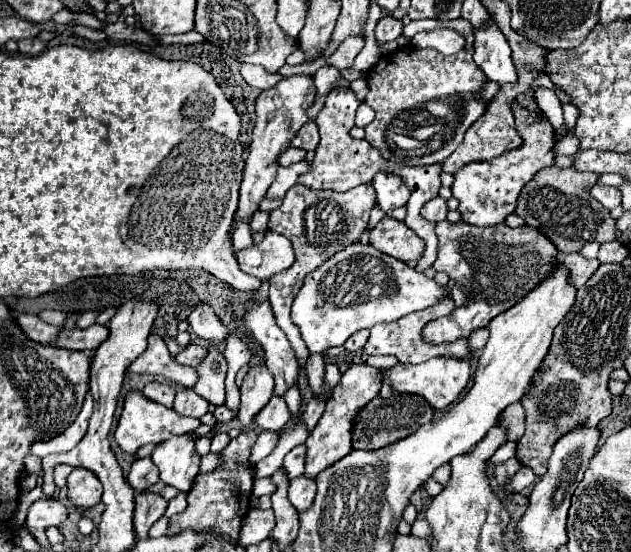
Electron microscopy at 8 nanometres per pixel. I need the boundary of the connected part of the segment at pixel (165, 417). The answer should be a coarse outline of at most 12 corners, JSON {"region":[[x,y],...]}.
{"region":[[140,391],[126,395],[114,433],[134,455],[146,443],[190,433],[198,419],[178,417]]}

